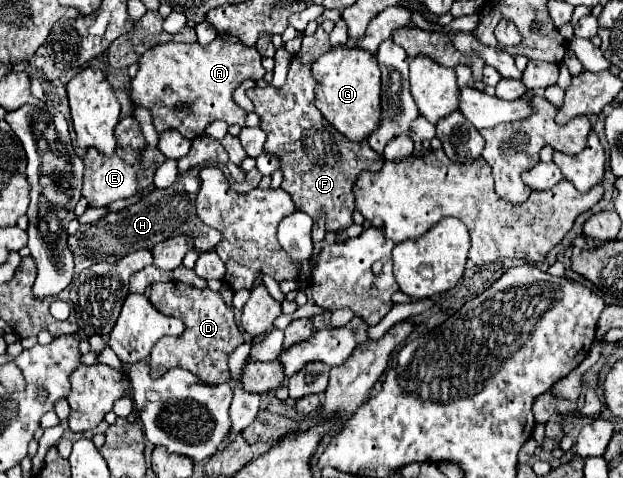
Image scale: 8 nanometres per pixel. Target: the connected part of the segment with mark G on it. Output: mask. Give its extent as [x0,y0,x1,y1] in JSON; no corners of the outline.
[313,43,381,141]

